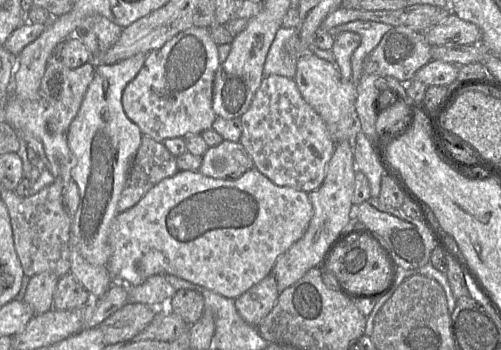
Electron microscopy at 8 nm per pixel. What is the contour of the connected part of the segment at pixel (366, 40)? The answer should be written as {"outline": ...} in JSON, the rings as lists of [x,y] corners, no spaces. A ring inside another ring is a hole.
{"outline":[[[356,20],[340,24],[331,28],[328,33],[334,37],[342,32],[354,32],[361,36],[361,44],[354,51],[351,58],[351,81],[357,85],[363,73],[363,62],[365,58],[377,47],[383,36],[393,26],[381,22],[370,22]]]}

